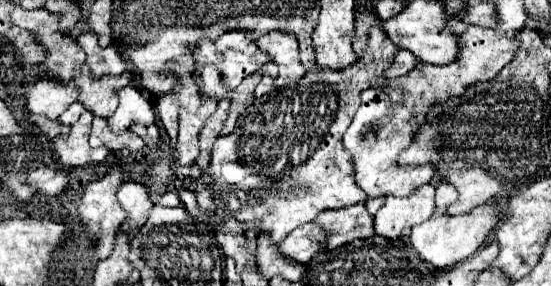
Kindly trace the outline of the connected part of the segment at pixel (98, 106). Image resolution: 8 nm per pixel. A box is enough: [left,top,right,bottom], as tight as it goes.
[78,73,130,119]

